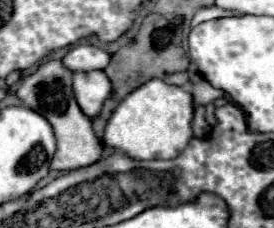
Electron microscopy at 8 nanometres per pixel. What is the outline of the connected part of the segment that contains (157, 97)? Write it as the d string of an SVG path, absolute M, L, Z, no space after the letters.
M151 79L117 105L105 127L103 141L133 159L173 159L193 137L193 115L193 95L187 89L169 85L163 79Z

